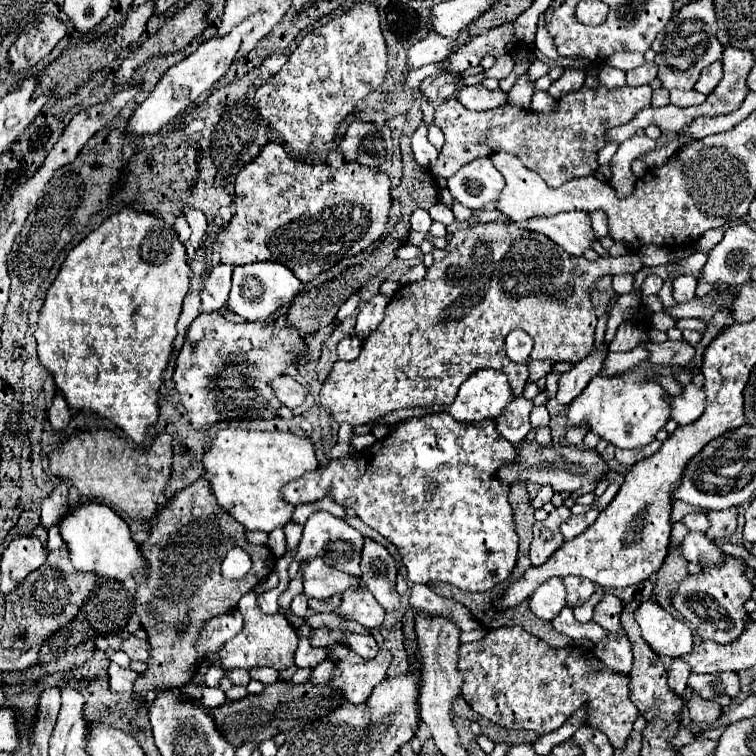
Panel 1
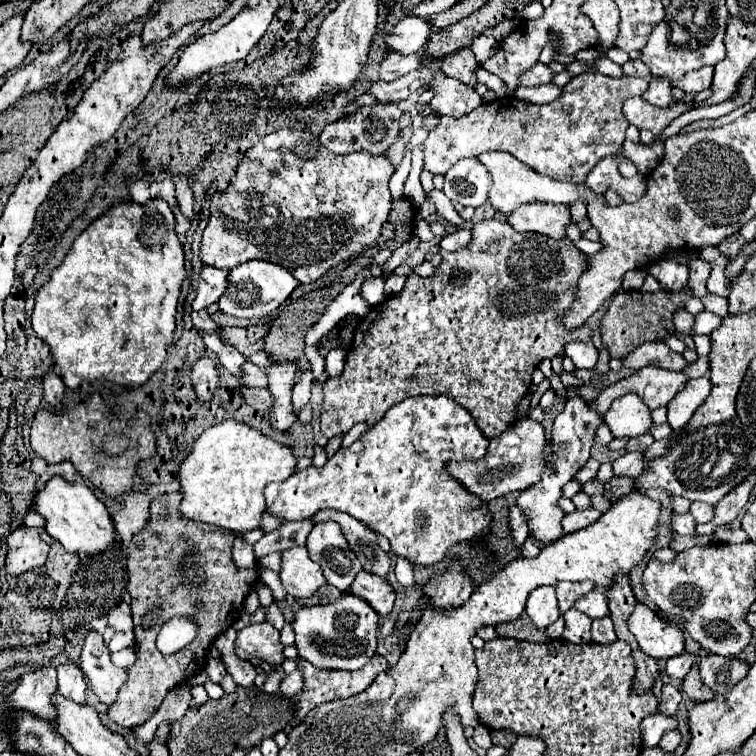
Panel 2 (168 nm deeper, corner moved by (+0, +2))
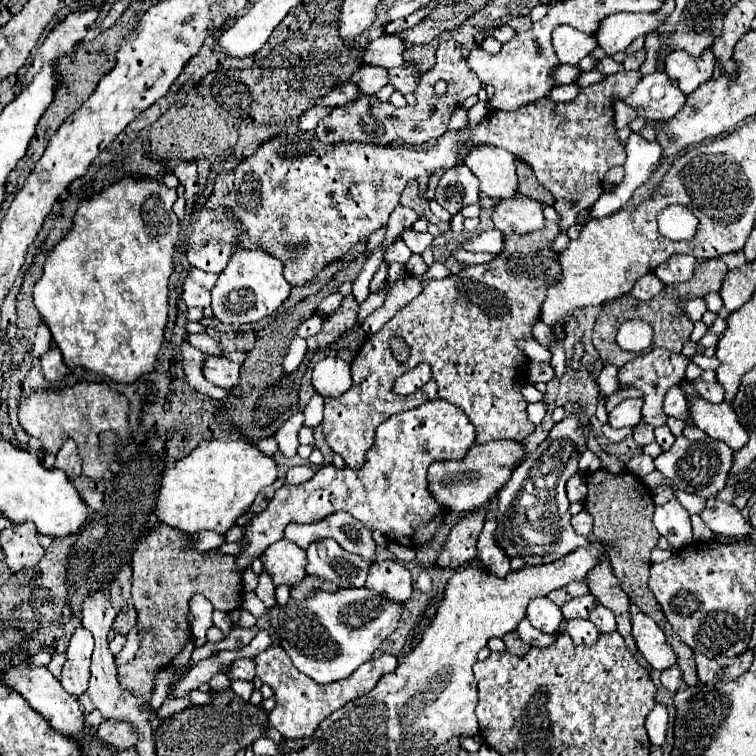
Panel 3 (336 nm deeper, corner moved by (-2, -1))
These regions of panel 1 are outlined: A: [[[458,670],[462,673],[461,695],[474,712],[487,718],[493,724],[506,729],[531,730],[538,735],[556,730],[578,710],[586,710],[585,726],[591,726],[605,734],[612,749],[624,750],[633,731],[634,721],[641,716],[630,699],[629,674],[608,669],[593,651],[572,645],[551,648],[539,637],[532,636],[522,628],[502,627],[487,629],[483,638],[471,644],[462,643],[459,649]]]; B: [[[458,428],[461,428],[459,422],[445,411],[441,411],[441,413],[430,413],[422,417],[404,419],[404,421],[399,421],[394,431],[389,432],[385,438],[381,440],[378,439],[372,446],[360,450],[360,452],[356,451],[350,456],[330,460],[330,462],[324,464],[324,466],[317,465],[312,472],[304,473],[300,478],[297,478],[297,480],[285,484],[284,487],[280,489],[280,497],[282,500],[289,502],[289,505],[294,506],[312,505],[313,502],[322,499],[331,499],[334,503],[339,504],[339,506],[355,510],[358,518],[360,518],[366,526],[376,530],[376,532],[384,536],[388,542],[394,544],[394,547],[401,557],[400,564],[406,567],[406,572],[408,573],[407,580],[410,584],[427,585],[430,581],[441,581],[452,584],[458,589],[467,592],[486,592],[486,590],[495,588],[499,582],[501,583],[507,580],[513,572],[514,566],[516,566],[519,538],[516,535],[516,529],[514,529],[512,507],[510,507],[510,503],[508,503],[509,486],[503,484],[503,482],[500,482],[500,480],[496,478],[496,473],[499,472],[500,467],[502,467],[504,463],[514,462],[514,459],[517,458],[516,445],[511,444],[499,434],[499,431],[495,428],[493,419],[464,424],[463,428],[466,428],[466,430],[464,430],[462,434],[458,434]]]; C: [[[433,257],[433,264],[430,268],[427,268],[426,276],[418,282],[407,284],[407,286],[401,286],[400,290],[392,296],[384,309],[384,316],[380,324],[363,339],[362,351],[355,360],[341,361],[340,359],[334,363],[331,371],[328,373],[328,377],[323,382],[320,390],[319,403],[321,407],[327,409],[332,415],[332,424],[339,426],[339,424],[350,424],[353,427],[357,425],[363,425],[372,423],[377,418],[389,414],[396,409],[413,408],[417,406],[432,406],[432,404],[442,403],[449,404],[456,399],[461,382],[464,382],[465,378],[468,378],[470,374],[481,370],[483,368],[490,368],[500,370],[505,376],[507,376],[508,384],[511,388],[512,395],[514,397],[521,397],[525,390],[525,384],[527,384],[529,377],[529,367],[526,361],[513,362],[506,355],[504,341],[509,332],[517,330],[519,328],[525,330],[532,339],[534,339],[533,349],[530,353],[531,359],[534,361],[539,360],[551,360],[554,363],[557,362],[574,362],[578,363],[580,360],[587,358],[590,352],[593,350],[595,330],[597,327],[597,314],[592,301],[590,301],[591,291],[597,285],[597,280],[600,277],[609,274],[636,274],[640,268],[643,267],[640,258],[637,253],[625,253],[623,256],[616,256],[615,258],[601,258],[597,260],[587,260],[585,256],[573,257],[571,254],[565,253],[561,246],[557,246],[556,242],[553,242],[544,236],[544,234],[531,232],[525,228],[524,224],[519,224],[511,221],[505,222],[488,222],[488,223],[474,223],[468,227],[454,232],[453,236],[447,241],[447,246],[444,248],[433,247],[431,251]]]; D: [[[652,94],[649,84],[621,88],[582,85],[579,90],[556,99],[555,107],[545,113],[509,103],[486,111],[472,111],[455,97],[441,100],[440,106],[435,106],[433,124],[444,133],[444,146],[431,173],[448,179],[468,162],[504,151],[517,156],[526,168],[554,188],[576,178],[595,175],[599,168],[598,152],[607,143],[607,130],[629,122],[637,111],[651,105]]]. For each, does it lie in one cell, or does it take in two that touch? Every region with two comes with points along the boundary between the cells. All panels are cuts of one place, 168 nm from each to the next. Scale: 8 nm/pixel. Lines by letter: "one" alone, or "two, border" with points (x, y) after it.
A: one
B: one
C: one
D: one

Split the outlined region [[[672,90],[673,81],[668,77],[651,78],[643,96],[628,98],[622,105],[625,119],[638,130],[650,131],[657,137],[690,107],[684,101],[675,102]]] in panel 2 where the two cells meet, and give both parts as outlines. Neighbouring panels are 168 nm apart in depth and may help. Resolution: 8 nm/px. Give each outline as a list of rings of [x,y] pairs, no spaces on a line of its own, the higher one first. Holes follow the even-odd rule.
[[[653,77],[649,81],[648,90],[643,92],[646,102],[656,107],[667,107],[669,104],[675,103],[672,97],[673,81],[668,77]]]
[[[641,96],[628,98],[622,105],[625,119],[638,130],[650,131],[654,137],[668,127],[675,118],[687,112],[690,105],[683,102],[675,102],[667,107],[656,107],[646,102]]]

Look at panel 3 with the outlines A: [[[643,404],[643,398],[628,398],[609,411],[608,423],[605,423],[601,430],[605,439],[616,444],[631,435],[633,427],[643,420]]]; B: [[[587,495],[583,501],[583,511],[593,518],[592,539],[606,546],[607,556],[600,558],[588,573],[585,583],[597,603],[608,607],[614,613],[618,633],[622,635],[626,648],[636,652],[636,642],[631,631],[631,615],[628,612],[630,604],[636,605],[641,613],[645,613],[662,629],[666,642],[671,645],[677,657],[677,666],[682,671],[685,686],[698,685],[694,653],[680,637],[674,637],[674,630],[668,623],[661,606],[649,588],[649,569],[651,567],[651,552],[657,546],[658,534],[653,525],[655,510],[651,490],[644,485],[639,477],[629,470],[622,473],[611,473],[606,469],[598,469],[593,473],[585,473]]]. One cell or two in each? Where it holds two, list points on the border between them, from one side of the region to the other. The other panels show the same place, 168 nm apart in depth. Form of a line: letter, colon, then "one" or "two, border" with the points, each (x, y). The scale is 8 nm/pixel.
A: two, border (608, 422), (614, 428), (625, 426), (632, 428)
B: two, border (607, 556), (611, 570), (619, 582), (619, 587), (631, 602)

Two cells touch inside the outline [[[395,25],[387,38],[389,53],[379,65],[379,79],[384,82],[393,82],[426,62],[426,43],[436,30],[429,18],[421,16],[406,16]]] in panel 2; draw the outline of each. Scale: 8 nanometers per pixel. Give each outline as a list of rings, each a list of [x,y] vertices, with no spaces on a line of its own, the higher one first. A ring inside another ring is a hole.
[[[406,16],[395,24],[387,38],[389,51],[399,55],[411,55],[425,49],[431,34],[435,32],[429,18]]]
[[[425,49],[411,55],[399,55],[399,53],[389,51],[382,64],[379,65],[379,79],[384,82],[393,82],[419,68],[428,58],[429,54]]]

